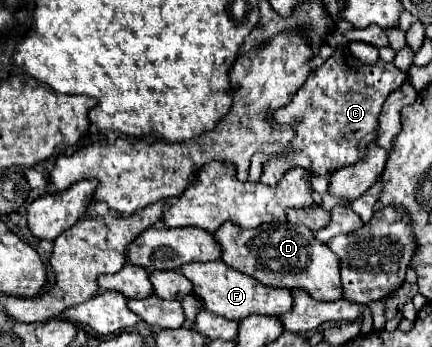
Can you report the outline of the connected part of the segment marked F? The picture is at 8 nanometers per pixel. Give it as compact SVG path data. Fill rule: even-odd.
M224 260L218 262L192 262L184 264L180 272L192 280L194 294L202 300L204 308L210 310L216 316L224 316L228 320L244 320L252 314L268 314L268 316L280 316L292 310L294 296L288 288L270 288L260 284L258 280L252 280L252 276L244 276L242 272L236 272Z

